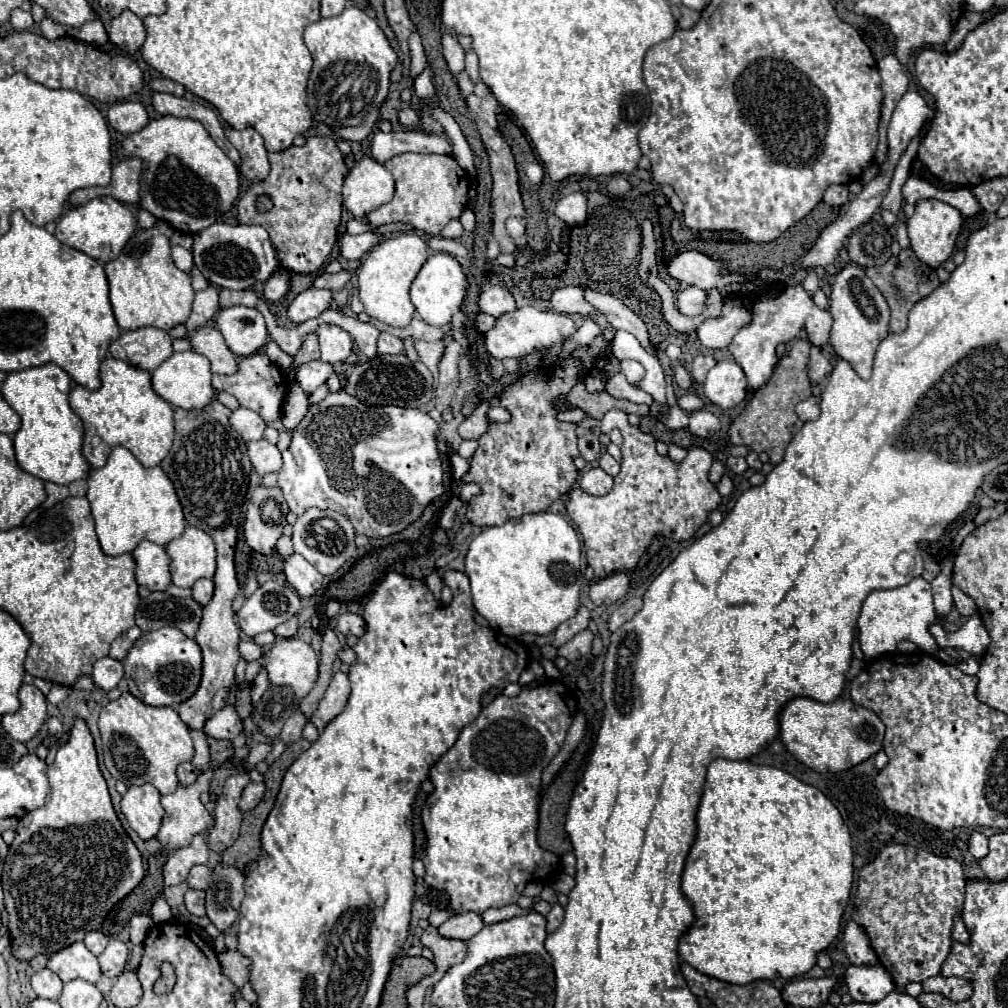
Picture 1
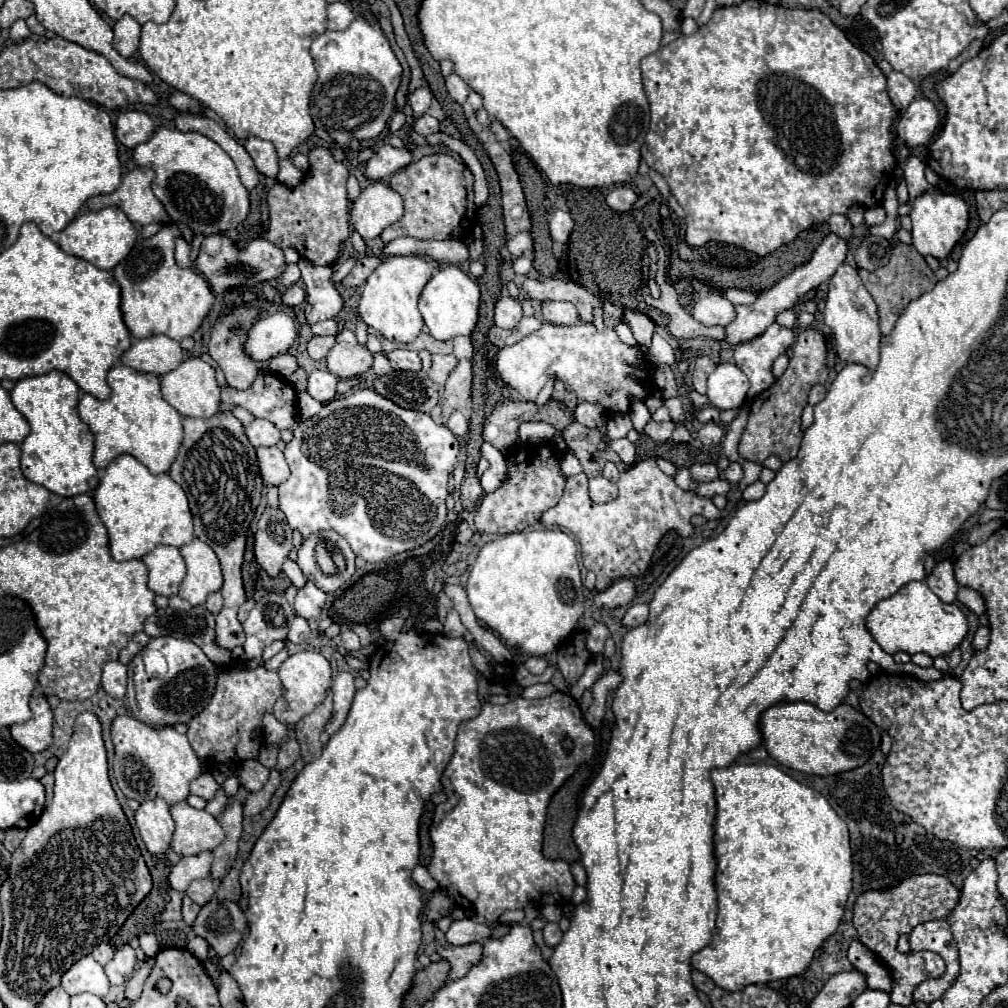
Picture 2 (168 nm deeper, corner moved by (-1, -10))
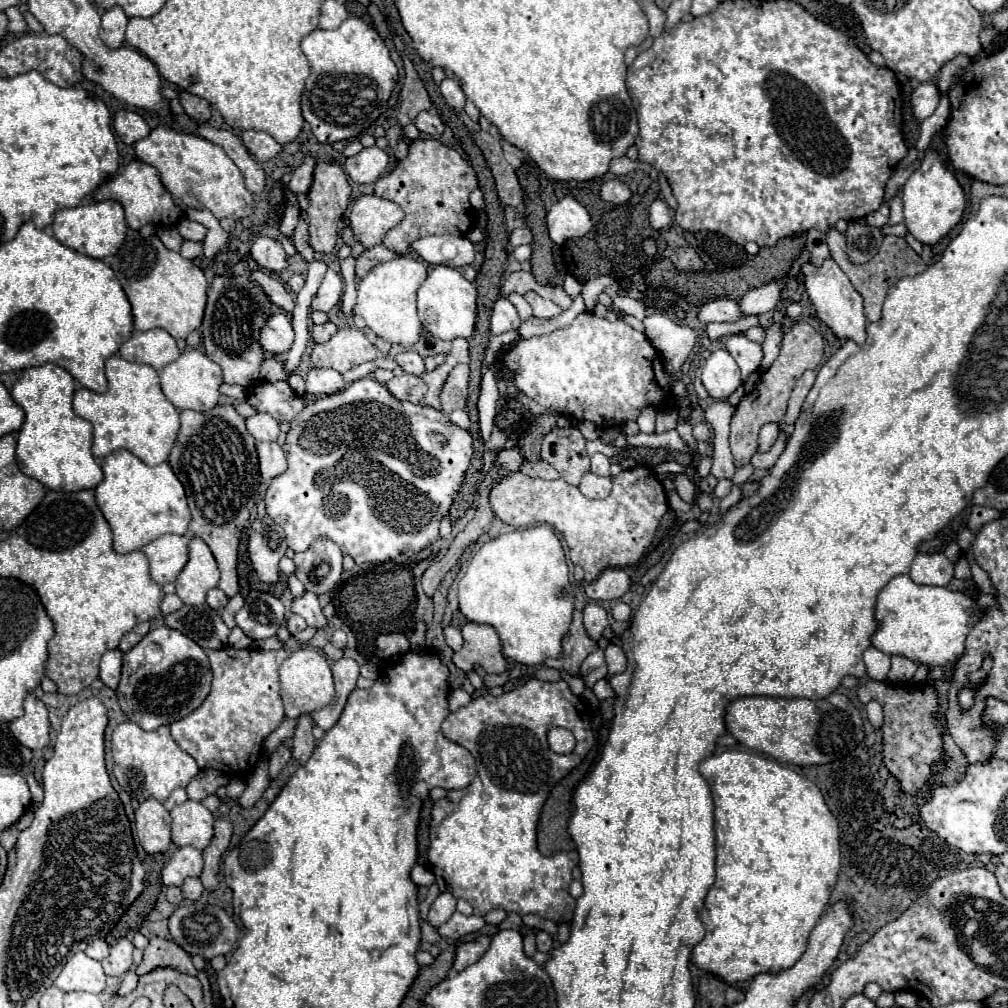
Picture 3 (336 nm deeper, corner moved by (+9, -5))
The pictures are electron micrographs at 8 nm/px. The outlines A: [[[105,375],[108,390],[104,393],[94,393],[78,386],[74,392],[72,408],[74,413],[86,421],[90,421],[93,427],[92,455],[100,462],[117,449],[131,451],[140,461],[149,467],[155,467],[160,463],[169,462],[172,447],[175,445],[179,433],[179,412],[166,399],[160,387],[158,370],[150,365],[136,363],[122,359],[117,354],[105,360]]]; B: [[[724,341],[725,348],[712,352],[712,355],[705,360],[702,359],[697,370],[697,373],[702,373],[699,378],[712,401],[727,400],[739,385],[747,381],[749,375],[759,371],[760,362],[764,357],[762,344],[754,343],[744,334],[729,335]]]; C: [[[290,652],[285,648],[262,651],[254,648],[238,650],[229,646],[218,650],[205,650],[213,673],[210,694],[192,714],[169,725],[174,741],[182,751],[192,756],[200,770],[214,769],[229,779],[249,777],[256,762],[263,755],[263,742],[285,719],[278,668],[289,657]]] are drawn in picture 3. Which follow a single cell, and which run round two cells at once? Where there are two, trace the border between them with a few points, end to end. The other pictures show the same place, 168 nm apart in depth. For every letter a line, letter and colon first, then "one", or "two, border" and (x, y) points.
A: one
B: two, border (725, 348), (736, 363), (740, 371), (740, 378), (743, 381)
C: one

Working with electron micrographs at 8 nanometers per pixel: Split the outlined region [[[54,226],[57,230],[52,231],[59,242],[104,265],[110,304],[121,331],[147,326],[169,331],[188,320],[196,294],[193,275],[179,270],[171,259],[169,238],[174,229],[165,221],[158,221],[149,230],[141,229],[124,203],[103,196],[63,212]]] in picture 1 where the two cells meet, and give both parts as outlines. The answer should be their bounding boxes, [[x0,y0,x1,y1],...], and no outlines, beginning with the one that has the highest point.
[[52,196,139,265],[104,221,196,331]]

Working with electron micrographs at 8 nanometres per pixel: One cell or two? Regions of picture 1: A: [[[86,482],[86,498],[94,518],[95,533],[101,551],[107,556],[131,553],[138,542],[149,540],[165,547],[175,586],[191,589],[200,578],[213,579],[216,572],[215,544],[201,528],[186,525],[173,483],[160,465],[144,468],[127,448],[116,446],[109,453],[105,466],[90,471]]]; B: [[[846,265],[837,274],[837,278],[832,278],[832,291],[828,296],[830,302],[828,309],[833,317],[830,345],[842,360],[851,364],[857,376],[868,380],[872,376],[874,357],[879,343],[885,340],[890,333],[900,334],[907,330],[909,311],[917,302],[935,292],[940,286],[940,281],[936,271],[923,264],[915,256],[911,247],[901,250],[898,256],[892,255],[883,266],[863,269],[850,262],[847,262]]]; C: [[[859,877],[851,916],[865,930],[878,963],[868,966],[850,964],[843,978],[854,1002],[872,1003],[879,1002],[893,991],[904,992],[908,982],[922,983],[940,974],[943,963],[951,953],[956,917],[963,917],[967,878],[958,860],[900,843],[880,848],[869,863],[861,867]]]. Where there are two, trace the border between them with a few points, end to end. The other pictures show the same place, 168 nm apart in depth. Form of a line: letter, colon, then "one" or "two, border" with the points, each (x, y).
A: two, border (186, 525), (180, 535), (171, 539), (164, 546)
B: two, border (865, 269), (866, 275), (882, 293), (890, 310), (890, 320), (888, 322), (890, 332)
C: two, border (878, 963), (892, 977), (896, 990)

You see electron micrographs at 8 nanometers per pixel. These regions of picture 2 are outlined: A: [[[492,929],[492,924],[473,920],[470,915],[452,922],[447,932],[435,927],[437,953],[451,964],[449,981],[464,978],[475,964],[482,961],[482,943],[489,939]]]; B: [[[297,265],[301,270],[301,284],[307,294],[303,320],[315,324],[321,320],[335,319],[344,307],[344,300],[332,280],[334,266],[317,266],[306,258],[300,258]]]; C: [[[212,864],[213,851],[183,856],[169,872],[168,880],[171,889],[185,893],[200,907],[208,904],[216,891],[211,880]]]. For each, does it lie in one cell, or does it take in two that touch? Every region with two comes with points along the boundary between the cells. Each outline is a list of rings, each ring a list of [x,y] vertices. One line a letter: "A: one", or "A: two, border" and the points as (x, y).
A: two, border (445, 932), (445, 938), (454, 945), (473, 942), (481, 943)
B: one
C: two, border (210, 877), (194, 879), (187, 886), (185, 892)

